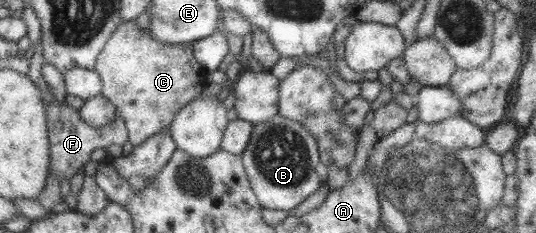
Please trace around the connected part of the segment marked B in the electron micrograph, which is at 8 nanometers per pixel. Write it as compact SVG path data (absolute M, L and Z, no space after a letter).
M274 116L268 122L253 124L243 164L248 184L255 192L262 209L292 210L306 200L322 184L315 166L318 164L316 140L299 121Z

